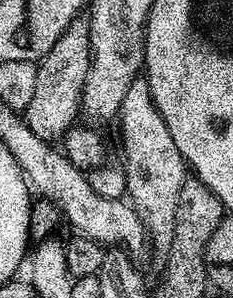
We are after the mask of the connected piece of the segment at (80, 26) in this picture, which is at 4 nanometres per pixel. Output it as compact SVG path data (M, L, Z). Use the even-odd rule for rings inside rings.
M77 20L70 24L58 44L54 44L54 48L50 48L47 56L40 59L36 66L34 96L31 97L29 106L22 111L24 121L36 135L45 140L60 140L72 129L81 113L80 97L91 67L90 26L87 21Z

